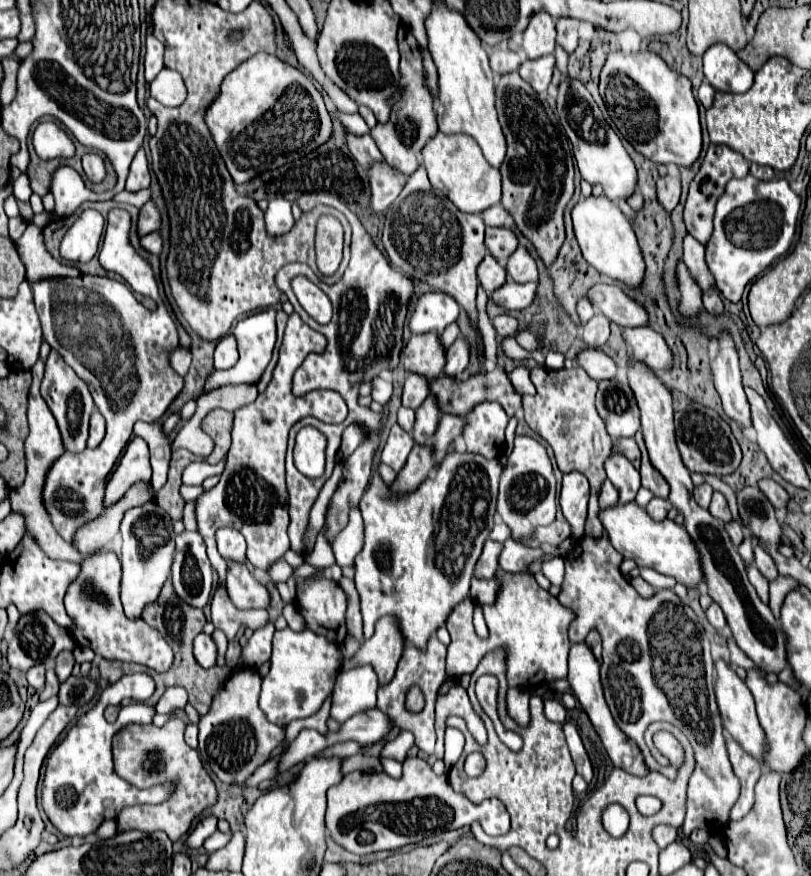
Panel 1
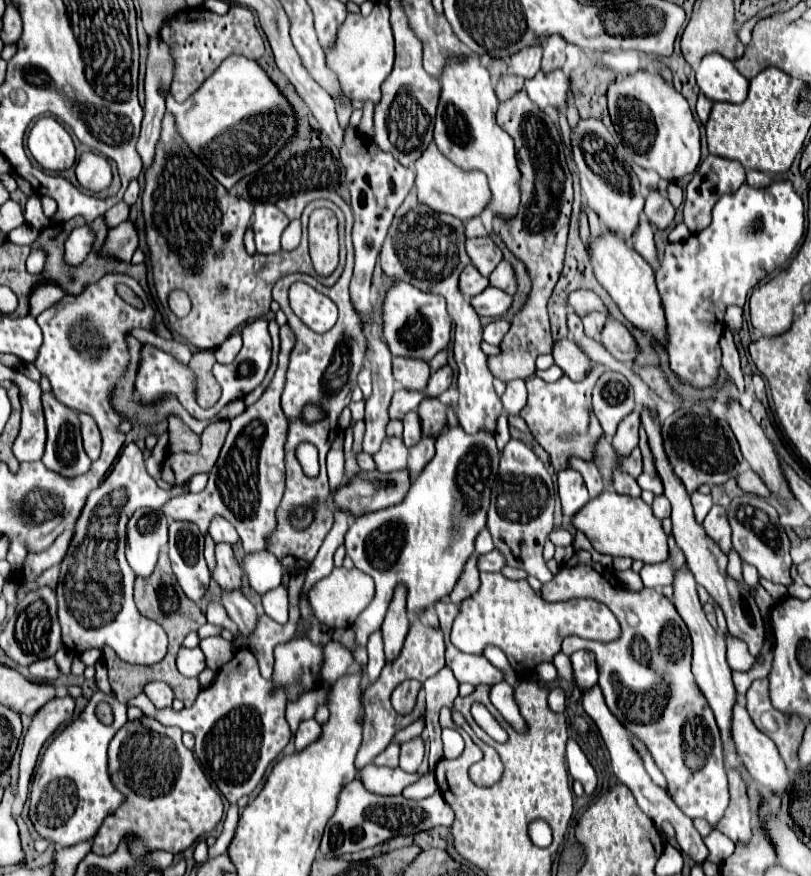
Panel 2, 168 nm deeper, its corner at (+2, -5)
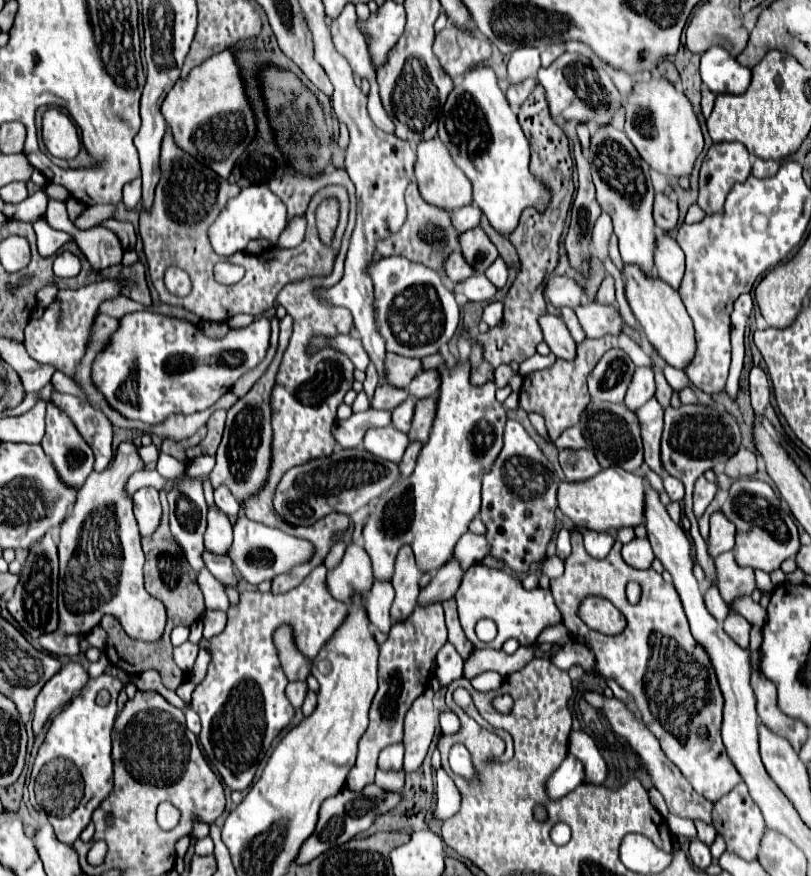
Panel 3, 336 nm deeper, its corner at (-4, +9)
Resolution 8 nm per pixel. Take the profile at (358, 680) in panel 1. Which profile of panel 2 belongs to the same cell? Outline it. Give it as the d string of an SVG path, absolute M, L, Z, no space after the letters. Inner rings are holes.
M376 631L370 641L368 641L368 665L366 665L366 673L370 677L370 683L376 683L376 679L380 677L380 671L384 667L384 651L382 651L382 637L380 631Z

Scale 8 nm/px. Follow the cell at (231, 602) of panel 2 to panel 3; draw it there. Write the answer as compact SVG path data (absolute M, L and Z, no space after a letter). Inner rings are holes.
M204 551L202 559L206 563L206 569L224 585L236 587L236 577L234 577L234 565L226 555L216 555L212 551Z

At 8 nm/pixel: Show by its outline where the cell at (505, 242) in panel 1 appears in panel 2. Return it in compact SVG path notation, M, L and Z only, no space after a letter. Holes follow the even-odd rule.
M490 237L468 239L468 255L482 275L490 275L496 265L504 259L500 247Z

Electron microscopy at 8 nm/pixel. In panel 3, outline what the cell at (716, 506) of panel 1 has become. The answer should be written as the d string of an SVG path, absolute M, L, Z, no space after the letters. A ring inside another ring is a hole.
M722 511L710 517L710 535L708 535L708 553L710 557L718 557L720 553L734 549L734 525L722 517Z

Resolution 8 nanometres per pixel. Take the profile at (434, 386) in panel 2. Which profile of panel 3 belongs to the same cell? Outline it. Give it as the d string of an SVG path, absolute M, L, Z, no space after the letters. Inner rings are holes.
M436 369L418 373L418 375L412 379L412 383L408 385L408 393L410 393L414 399L432 397L436 391L438 391L438 371L436 371Z

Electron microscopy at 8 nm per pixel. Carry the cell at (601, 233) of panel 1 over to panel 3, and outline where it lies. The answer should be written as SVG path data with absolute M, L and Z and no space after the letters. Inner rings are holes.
M624 265L624 277L626 277L626 297L630 301L632 313L642 325L642 331L656 349L658 357L666 365L684 371L696 355L696 339L692 319L686 313L686 307L682 305L680 293L674 291L668 283L660 281L656 275L654 281L646 281L646 277L642 277L642 273L634 269L634 265Z

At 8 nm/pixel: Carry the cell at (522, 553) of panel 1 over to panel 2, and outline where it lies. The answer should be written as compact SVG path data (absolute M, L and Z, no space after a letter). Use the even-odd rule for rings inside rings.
M494 549L494 551L478 557L478 567L480 567L480 571L492 571L492 573L502 571L506 567L506 559L498 549Z

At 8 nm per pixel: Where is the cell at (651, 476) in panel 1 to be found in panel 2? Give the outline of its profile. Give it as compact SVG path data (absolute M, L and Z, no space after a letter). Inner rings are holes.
M640 429L640 445L638 447L640 447L642 459L644 459L644 471L638 477L638 485L646 491L652 491L654 495L662 495L662 483L660 483L660 477L656 475L654 459L652 459L652 453L650 453L650 447L648 447L648 439L646 439L642 429Z

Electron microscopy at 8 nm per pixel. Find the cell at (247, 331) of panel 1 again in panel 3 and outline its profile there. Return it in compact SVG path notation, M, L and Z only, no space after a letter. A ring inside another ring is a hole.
M152 311L128 313L118 321L110 343L92 363L92 383L112 409L126 419L160 425L168 415L190 415L212 407L246 371L266 355L270 321L256 317L248 327L228 329L220 339L210 339L186 319Z

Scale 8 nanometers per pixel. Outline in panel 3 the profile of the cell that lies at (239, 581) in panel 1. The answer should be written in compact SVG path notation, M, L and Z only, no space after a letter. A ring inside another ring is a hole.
M208 507L206 515L206 533L204 533L204 547L210 549L212 553L222 553L226 555L226 549L230 547L232 541L232 523L230 519L216 507Z

